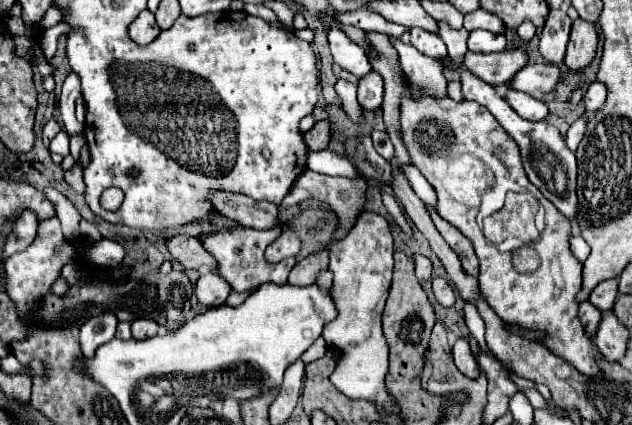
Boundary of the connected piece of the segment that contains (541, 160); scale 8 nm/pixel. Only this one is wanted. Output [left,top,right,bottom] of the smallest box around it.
[438,23,578,221]

